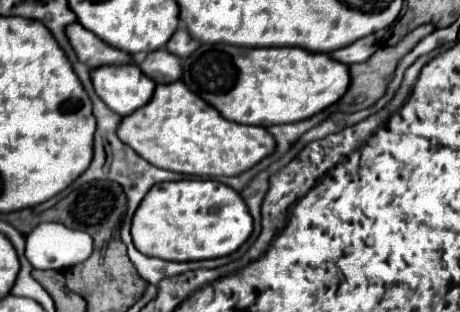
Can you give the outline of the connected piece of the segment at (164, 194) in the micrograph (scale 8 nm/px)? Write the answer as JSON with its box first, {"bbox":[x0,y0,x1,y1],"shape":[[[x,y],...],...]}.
{"bbox":[131,179,253,261],"shape":[[[213,179],[157,183],[143,197],[131,225],[133,245],[143,251],[143,255],[157,255],[165,261],[199,261],[229,255],[247,241],[251,231],[253,219],[241,195]]]}

